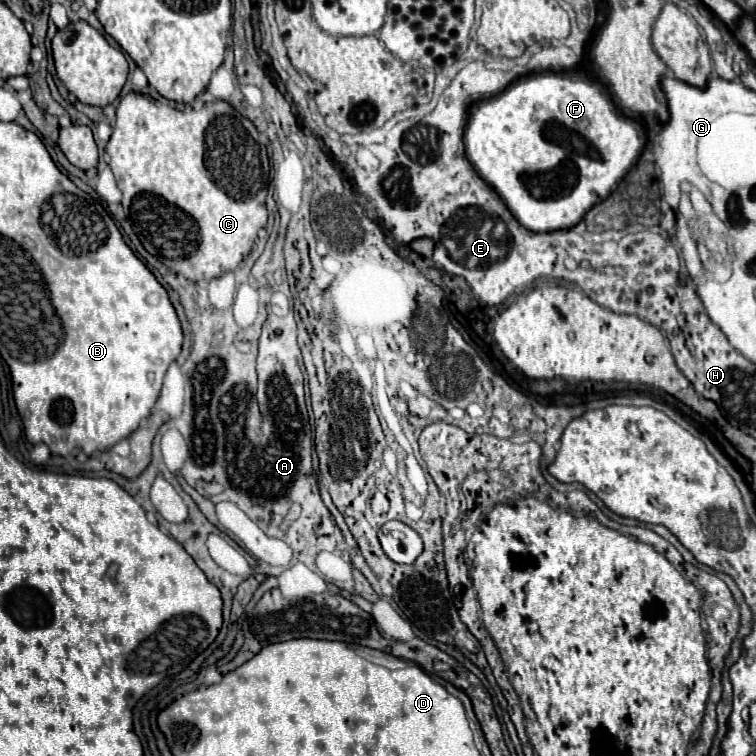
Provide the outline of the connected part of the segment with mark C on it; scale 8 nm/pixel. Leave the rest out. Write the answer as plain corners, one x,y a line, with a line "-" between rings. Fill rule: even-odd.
128,93
122,97
118,109
116,109
116,123
114,123
114,131
112,137
106,145
106,153
110,155
110,169
116,175
116,183
122,191
122,207
132,223
134,233
138,235
138,239
142,241
144,249
148,253
152,253
158,261
162,261
166,267
170,267
172,271
184,275
190,281
210,281
214,277
220,277
226,271
234,271
240,261
244,259
246,253
250,253
258,231
266,225
268,213
266,213
266,193
268,193
268,173
270,173
270,165
268,165
268,155
266,155
266,145
260,141
260,133
254,127
254,123
250,119
246,119
242,113
238,113
230,103
226,101
212,101
210,107
202,107
202,109
186,109
184,111
181,104
175,107
169,103
160,103
148,95
140,95
140,93

